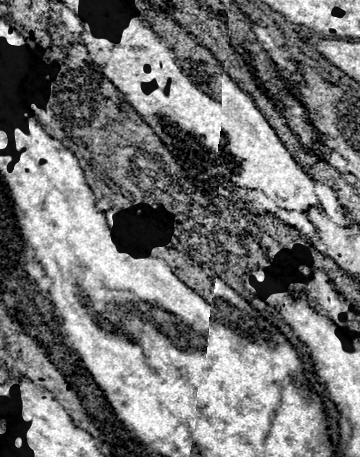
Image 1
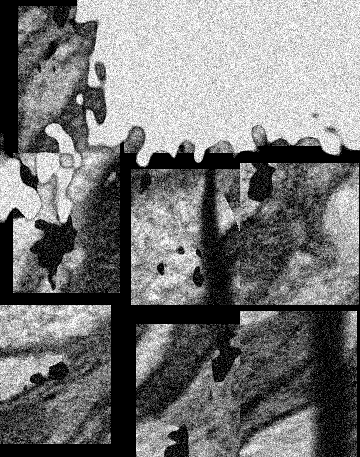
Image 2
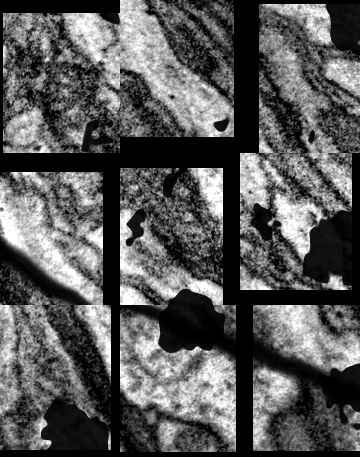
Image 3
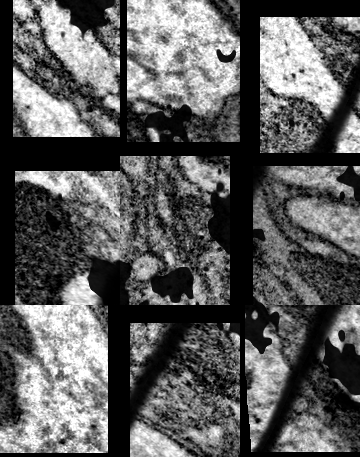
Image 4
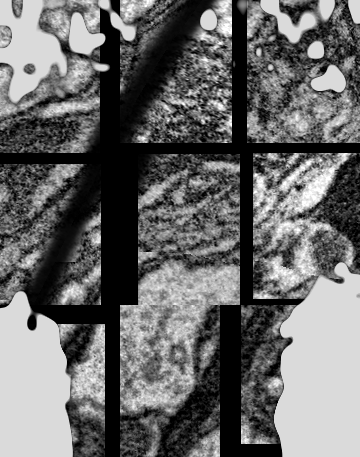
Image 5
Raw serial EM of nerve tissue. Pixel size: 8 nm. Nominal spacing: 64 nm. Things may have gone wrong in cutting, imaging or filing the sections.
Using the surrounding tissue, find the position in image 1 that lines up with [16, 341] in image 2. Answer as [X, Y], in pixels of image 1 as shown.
[359, 26]

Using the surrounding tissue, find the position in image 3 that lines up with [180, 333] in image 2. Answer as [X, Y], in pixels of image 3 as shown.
[50, 304]

